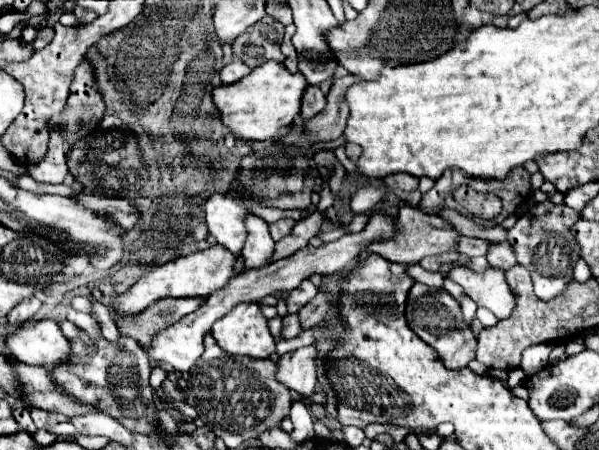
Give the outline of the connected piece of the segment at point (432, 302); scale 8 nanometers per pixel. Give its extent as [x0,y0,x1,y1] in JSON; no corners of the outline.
[406,283,476,369]

